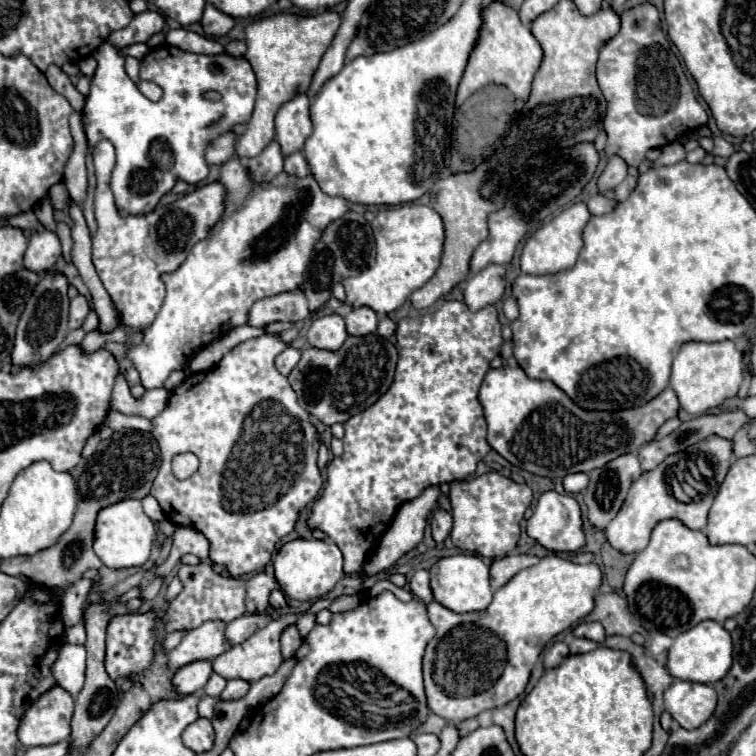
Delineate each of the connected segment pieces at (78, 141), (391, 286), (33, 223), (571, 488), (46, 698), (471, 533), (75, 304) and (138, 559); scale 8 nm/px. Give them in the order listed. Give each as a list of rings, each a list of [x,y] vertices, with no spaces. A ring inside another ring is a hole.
[[[73,112],[69,118],[69,126],[74,141],[73,154],[65,166],[65,186],[69,190],[69,198],[83,204],[87,190],[86,154],[88,143],[84,131],[81,113]]]
[[[403,204],[401,208],[393,208],[393,210],[381,210],[377,212],[375,220],[371,222],[373,232],[375,232],[375,248],[377,248],[377,260],[375,266],[367,268],[365,272],[361,272],[359,276],[351,276],[343,280],[345,286],[345,304],[359,308],[359,306],[367,306],[373,308],[377,314],[389,314],[397,308],[403,306],[403,302],[409,298],[411,292],[415,292],[417,288],[421,288],[439,268],[441,262],[441,252],[443,252],[443,220],[441,216],[431,208],[431,206],[423,206],[423,204]]]
[[[33,210],[17,214],[17,216],[11,216],[9,224],[15,224],[17,228],[23,228],[23,230],[39,230],[39,220],[33,214]]]
[[[579,472],[575,474],[568,474],[563,478],[563,488],[565,488],[565,492],[573,492],[573,494],[577,494],[577,492],[581,492],[581,490],[585,490],[587,488],[589,482],[589,478],[587,478],[587,474]]]
[[[55,686],[35,700],[19,724],[19,740],[23,746],[49,746],[67,740],[71,734],[73,698]]]
[[[487,472],[471,480],[455,480],[449,490],[453,508],[451,540],[465,552],[477,552],[487,558],[501,558],[511,552],[521,536],[521,520],[533,500],[527,484],[515,484],[497,472]]]
[[[75,296],[73,300],[71,300],[71,308],[69,308],[69,328],[71,330],[75,330],[75,328],[79,328],[81,324],[83,324],[83,320],[87,318],[87,314],[89,314],[89,304],[87,304],[87,300],[85,300],[85,296]]]
[[[123,500],[99,512],[95,534],[97,540],[93,544],[93,550],[107,568],[115,568],[115,570],[133,568],[133,566],[143,566],[149,560],[155,540],[155,524],[143,512],[141,500]]]

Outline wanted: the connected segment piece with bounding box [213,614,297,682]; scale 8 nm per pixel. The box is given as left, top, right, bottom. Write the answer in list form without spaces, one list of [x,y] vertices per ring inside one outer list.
[[[285,614],[285,616],[279,616],[279,618],[273,618],[265,628],[257,630],[253,636],[249,636],[243,644],[237,644],[235,648],[223,652],[221,656],[217,656],[213,660],[213,670],[223,676],[225,680],[233,680],[233,678],[241,678],[241,680],[247,680],[247,682],[255,682],[255,680],[261,680],[263,676],[269,676],[269,674],[275,674],[275,670],[281,666],[283,658],[281,658],[281,652],[279,652],[279,636],[281,632],[289,626],[289,624],[295,624],[297,622],[297,616],[295,614]]]

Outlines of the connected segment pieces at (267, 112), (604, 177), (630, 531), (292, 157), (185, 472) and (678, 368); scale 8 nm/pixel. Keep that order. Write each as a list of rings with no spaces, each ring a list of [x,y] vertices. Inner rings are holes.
[[[325,10],[315,16],[297,16],[297,14],[275,14],[271,18],[261,18],[251,22],[245,28],[247,42],[247,60],[253,66],[257,76],[257,100],[253,116],[247,124],[245,134],[239,136],[235,152],[241,158],[253,158],[275,138],[275,114],[277,110],[299,92],[307,92],[311,78],[321,62],[321,56],[335,38],[335,32],[341,24],[339,14]]]
[[[611,156],[607,168],[603,170],[603,174],[599,176],[599,190],[605,192],[609,188],[617,188],[627,176],[627,162],[621,156]]]
[[[711,436],[683,452],[669,456],[655,470],[643,472],[639,480],[631,484],[619,516],[615,516],[605,530],[609,544],[619,552],[639,552],[649,544],[651,530],[665,518],[677,518],[689,528],[703,530],[707,526],[707,514],[713,498],[719,492],[719,486],[725,480],[733,460],[733,440]]]
[[[293,152],[285,158],[285,172],[291,172],[293,176],[307,176],[309,172],[309,164],[303,156],[303,152]]]
[[[183,452],[183,454],[177,454],[177,456],[173,458],[173,474],[175,474],[179,480],[189,478],[197,468],[199,468],[199,460],[197,460],[197,456],[191,454],[191,452]]]
[[[733,340],[723,342],[685,342],[673,360],[671,388],[675,390],[679,404],[689,414],[705,414],[709,408],[719,406],[725,398],[737,396],[743,380],[743,354]]]

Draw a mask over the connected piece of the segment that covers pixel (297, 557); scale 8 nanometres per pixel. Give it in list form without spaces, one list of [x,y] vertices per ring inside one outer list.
[[[297,538],[293,542],[287,542],[279,550],[275,558],[275,578],[285,596],[293,600],[315,602],[329,594],[333,586],[343,578],[343,554],[333,542],[323,542],[315,538],[311,540]]]

